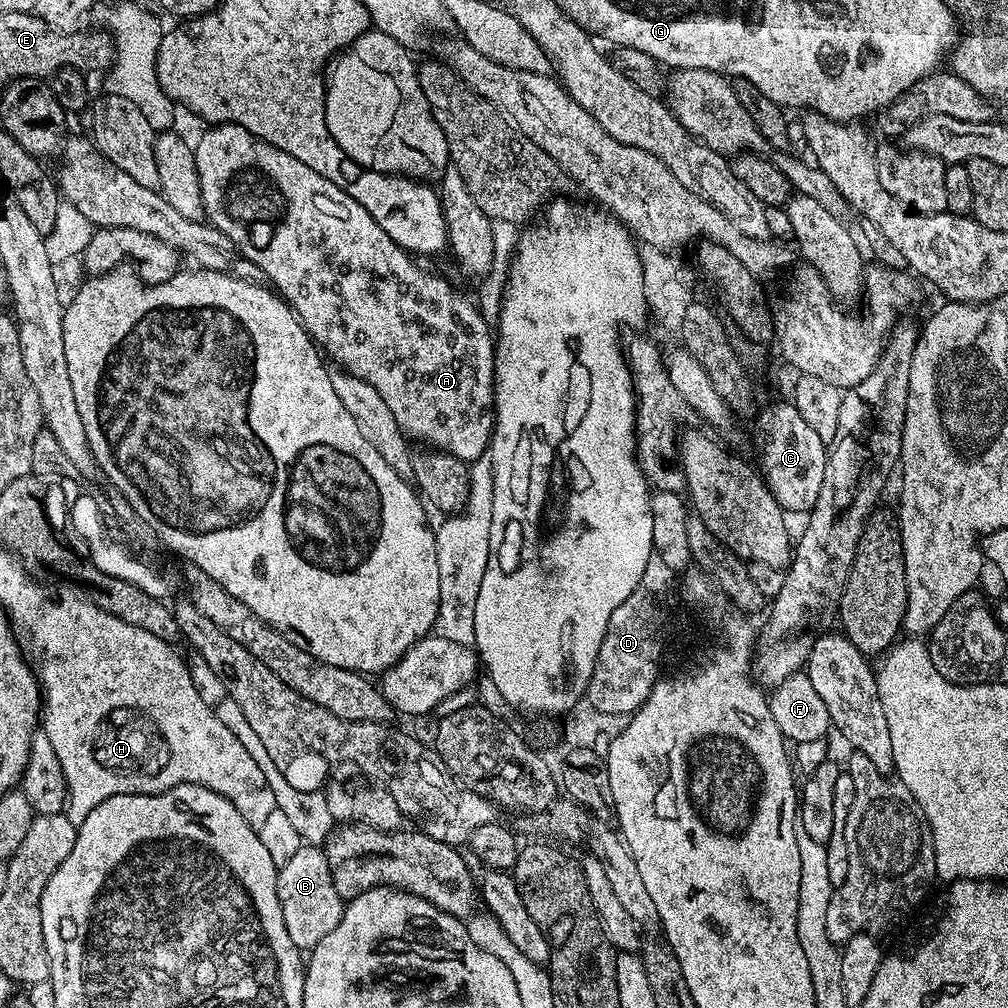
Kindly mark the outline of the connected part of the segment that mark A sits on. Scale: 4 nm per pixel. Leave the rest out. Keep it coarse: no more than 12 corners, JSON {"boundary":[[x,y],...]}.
{"boundary":[[237,124],[207,223],[405,437],[489,451],[489,321]]}

